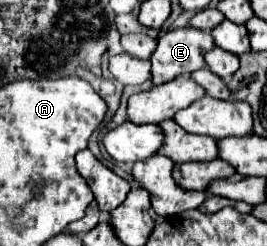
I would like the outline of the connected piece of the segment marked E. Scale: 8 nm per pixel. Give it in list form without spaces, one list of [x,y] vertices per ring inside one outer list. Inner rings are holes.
[[[180,27],[162,33],[158,37],[156,51],[150,57],[154,85],[162,85],[178,75],[204,69],[204,55],[214,47],[212,35],[196,27]]]

